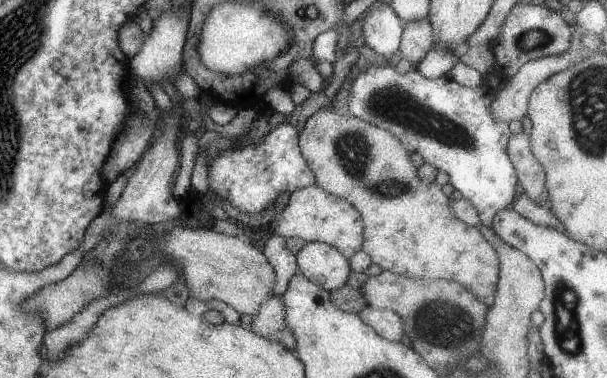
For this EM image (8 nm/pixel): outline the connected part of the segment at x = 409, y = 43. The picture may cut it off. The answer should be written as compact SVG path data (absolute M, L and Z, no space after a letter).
M429 16L407 23L403 22L399 50L402 58L409 60L413 68L418 66L433 46L433 28Z

